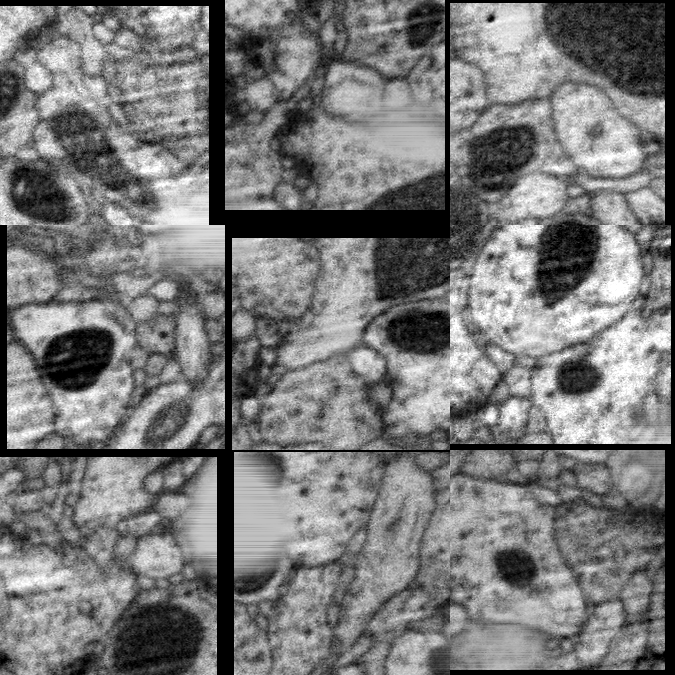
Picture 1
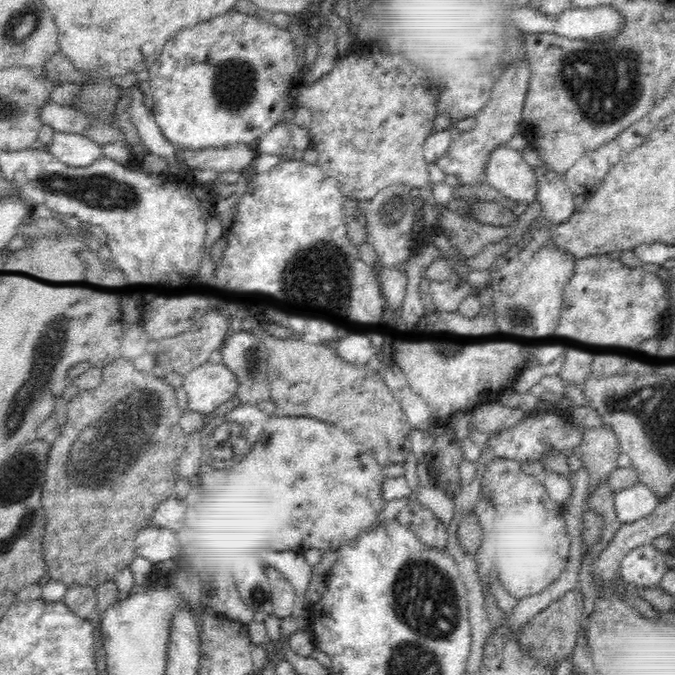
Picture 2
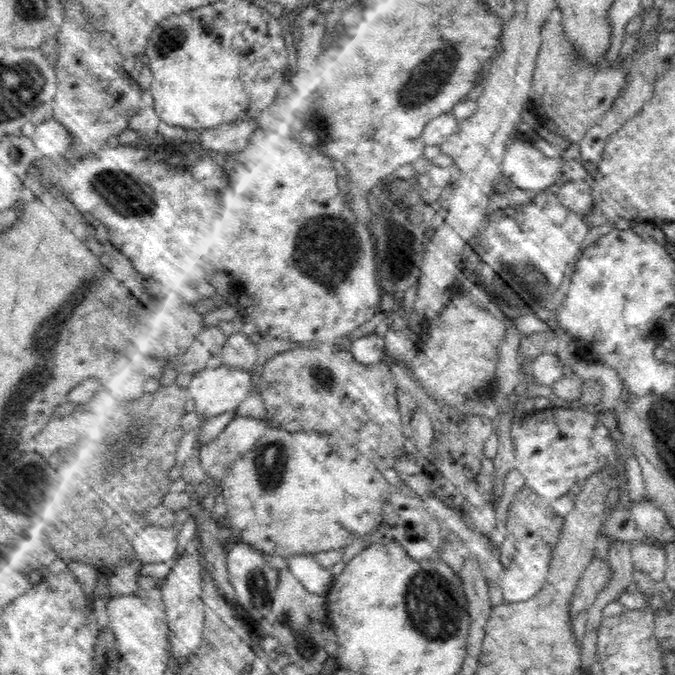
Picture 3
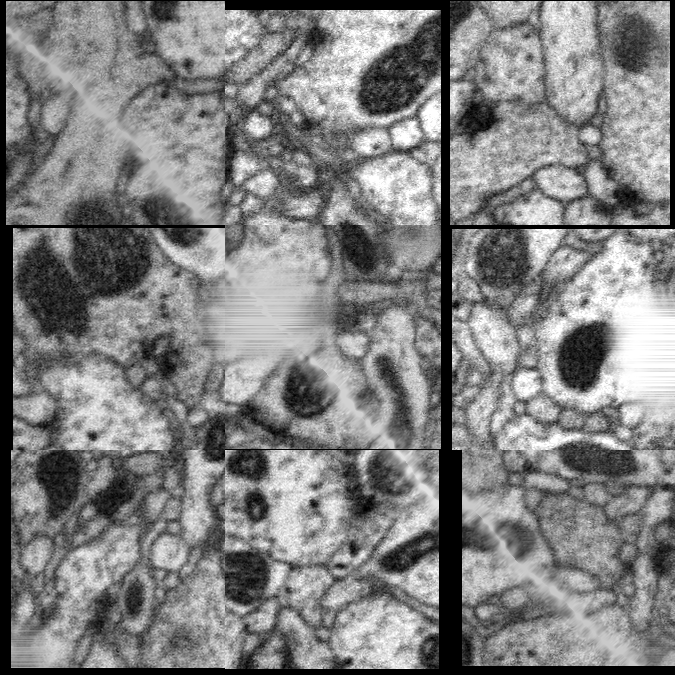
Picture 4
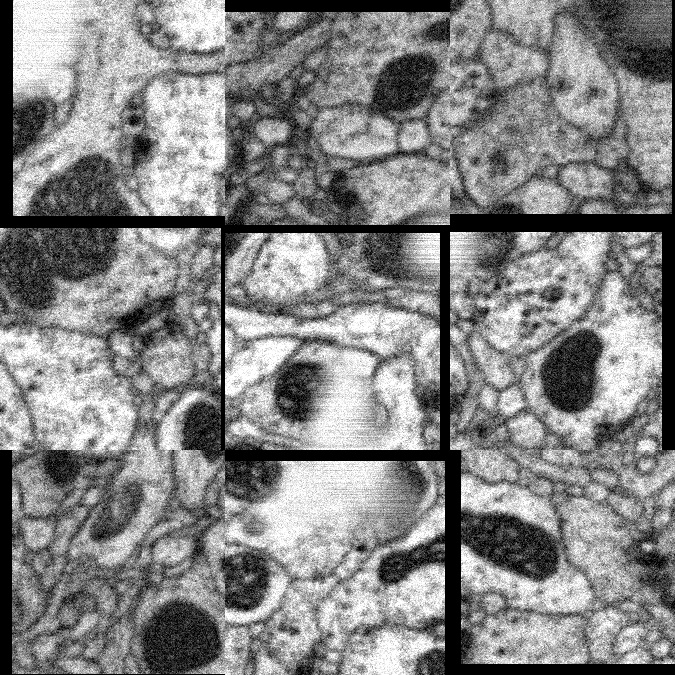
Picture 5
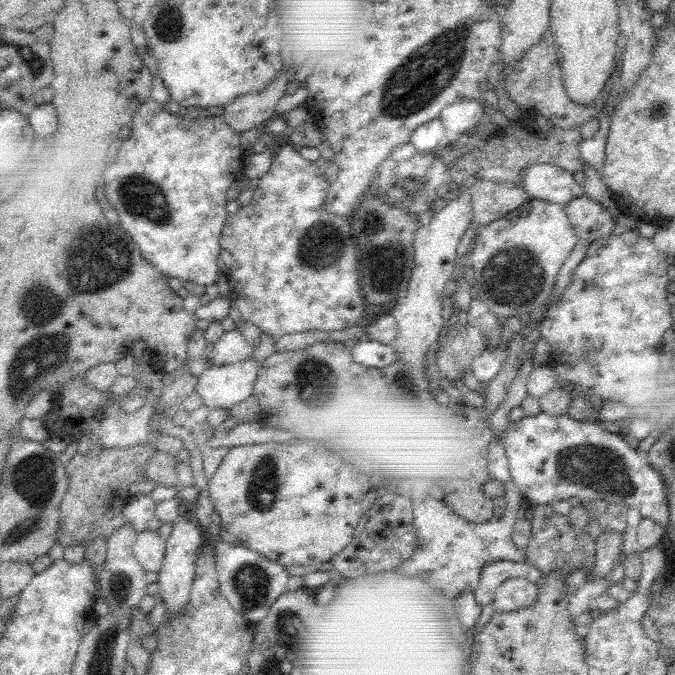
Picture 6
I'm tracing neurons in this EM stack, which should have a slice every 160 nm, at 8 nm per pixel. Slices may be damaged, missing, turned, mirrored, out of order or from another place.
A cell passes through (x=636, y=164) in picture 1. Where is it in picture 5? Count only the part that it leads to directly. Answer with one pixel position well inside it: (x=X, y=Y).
(x=586, y=93)

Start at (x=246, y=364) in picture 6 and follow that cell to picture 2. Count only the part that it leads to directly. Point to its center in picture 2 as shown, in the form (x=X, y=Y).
(x=211, y=385)

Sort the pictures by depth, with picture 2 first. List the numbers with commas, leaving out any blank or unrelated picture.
2, 3, 6, 4, 5, 1

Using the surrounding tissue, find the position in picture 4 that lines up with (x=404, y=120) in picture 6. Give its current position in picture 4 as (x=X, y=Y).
(x=389, y=123)

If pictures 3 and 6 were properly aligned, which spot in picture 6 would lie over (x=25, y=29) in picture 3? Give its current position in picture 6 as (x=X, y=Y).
(x=29, y=23)

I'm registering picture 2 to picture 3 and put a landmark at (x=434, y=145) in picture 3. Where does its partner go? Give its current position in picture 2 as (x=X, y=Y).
(x=429, y=161)

